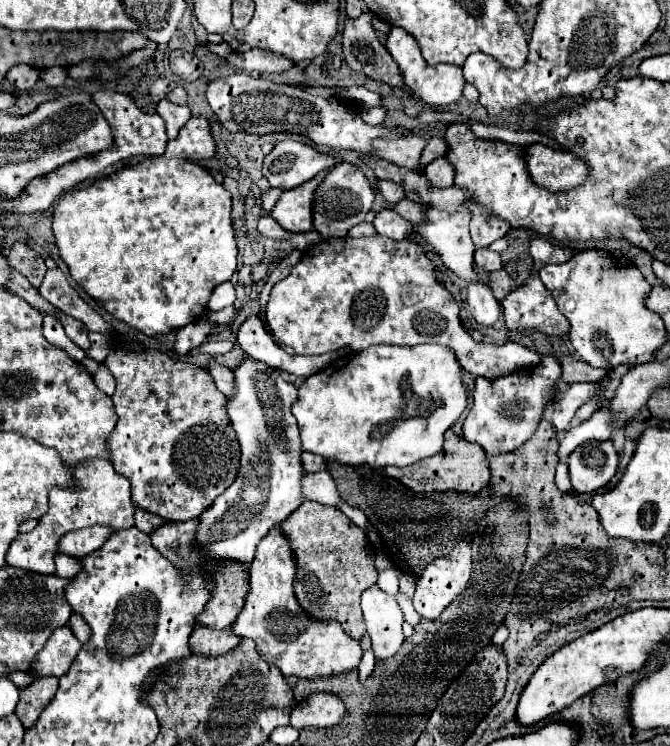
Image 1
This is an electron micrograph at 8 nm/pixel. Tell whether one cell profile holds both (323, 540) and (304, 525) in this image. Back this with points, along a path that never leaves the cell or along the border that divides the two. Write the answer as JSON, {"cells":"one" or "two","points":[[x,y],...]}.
{"cells":"one","points":[[313,534]]}

